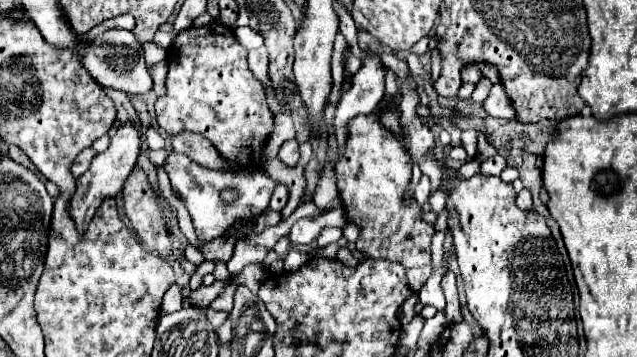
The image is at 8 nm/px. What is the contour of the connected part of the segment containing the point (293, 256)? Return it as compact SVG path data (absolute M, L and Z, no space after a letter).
M291 250L287 254L287 258L283 260L284 262L284 271L285 272L297 272L305 262L309 260L307 252L301 252L301 250Z

